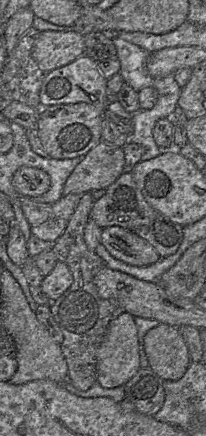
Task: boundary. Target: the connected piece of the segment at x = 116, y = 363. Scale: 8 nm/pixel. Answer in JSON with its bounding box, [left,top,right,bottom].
[97,312,140,388]

